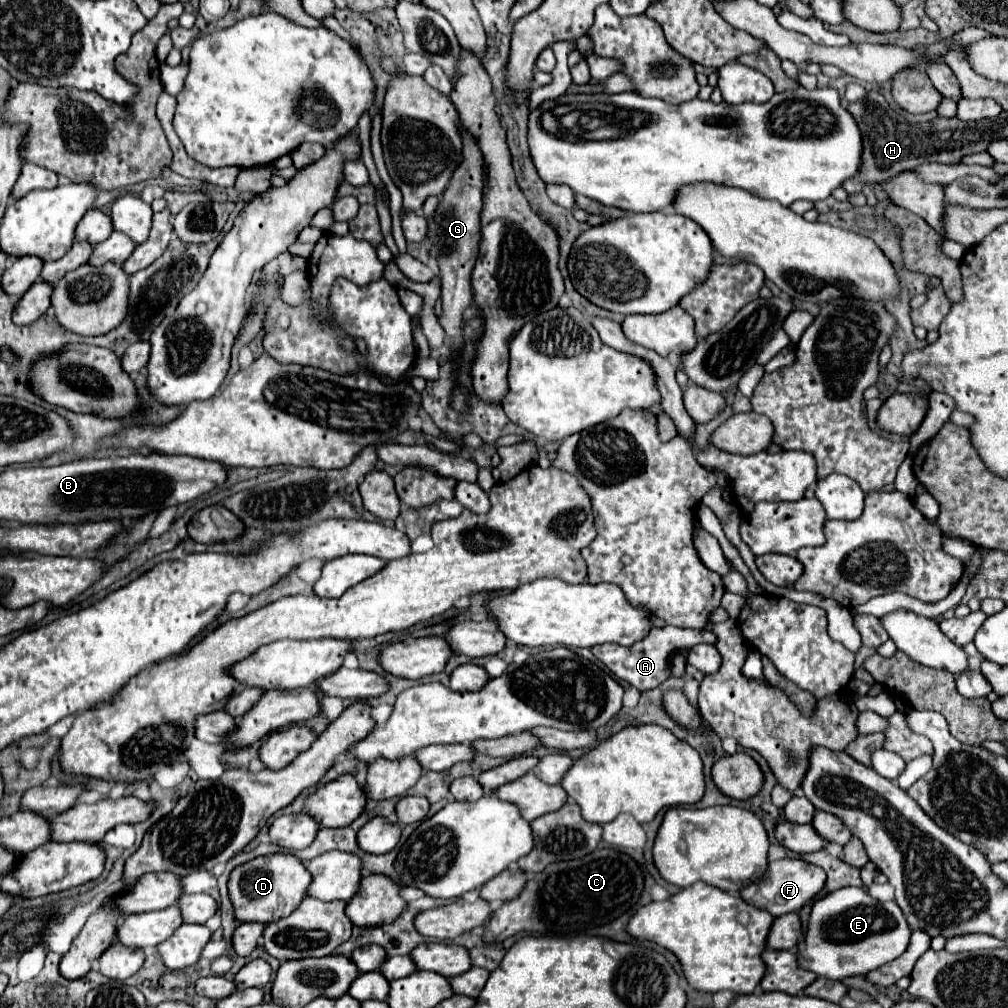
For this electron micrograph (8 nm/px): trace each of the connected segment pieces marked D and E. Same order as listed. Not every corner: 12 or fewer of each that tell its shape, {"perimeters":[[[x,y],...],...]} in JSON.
{"perimeters":[[[291,853],[231,871],[235,917],[273,923],[297,909],[313,877]],[[861,887],[813,903],[799,963],[841,981],[907,949],[897,903]]]}

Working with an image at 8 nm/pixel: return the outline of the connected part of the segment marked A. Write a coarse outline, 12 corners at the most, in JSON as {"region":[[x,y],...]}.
{"region":[[651,629],[631,647],[593,655],[619,679],[649,691],[667,677],[673,653],[715,643],[709,629]]}

